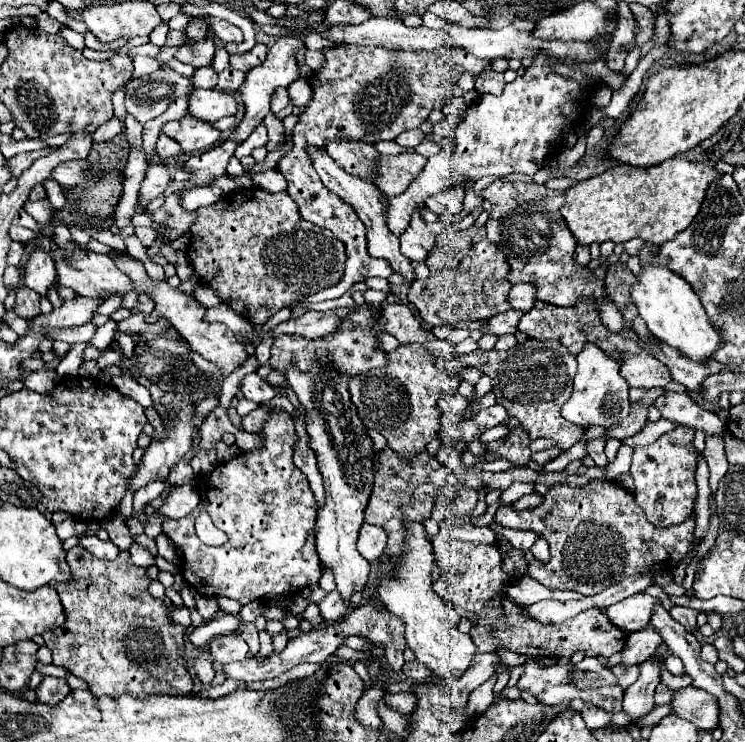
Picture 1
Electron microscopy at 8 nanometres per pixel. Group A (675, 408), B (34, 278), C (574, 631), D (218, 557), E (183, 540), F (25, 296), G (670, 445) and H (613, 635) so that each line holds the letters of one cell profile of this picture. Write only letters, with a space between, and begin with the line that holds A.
A
B
C H
D E
F
G

